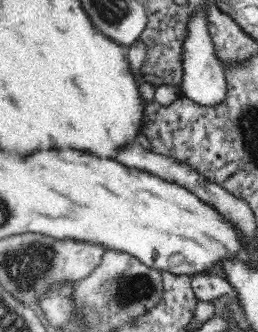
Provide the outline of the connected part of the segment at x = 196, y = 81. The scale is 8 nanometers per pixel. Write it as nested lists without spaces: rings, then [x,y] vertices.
[[[194,16],[189,21],[189,36],[185,41],[184,52],[184,81],[181,91],[184,98],[192,101],[197,107],[218,107],[220,103],[228,99],[228,80],[222,64],[214,56],[212,40],[206,28],[206,20],[202,16]]]

